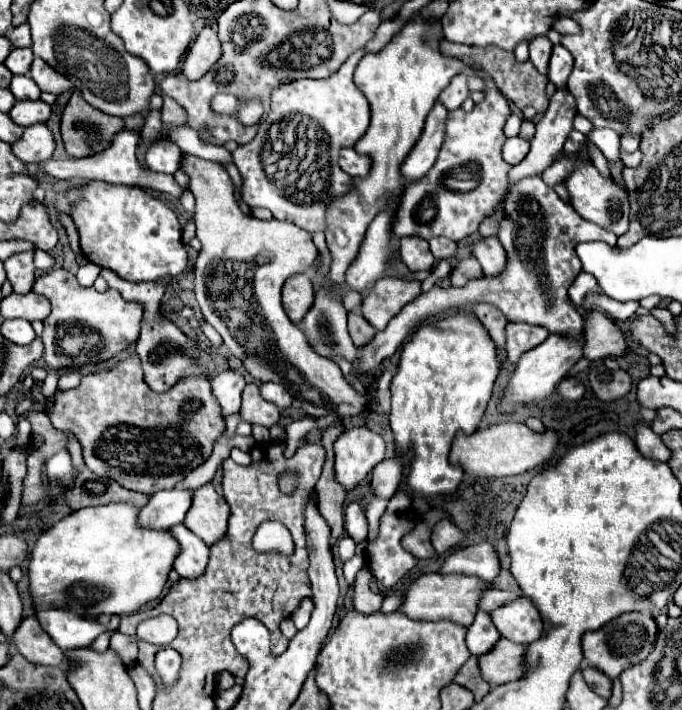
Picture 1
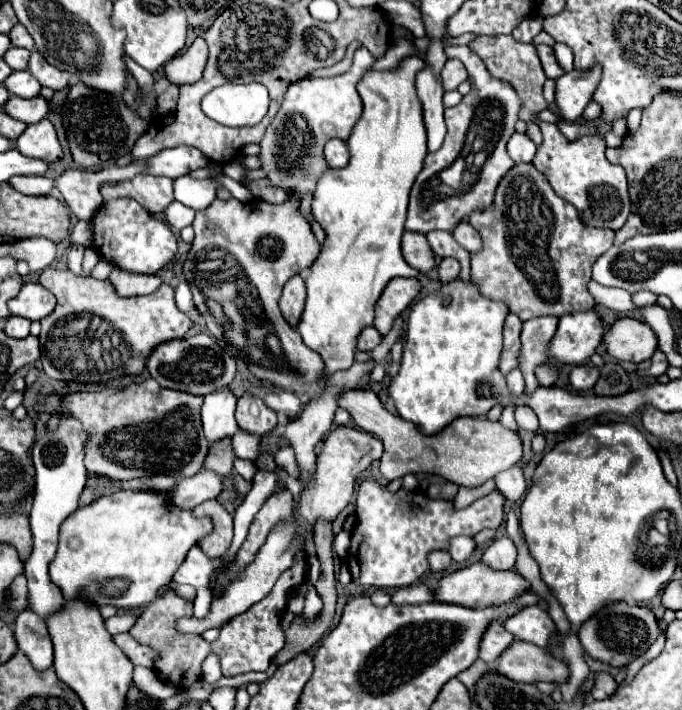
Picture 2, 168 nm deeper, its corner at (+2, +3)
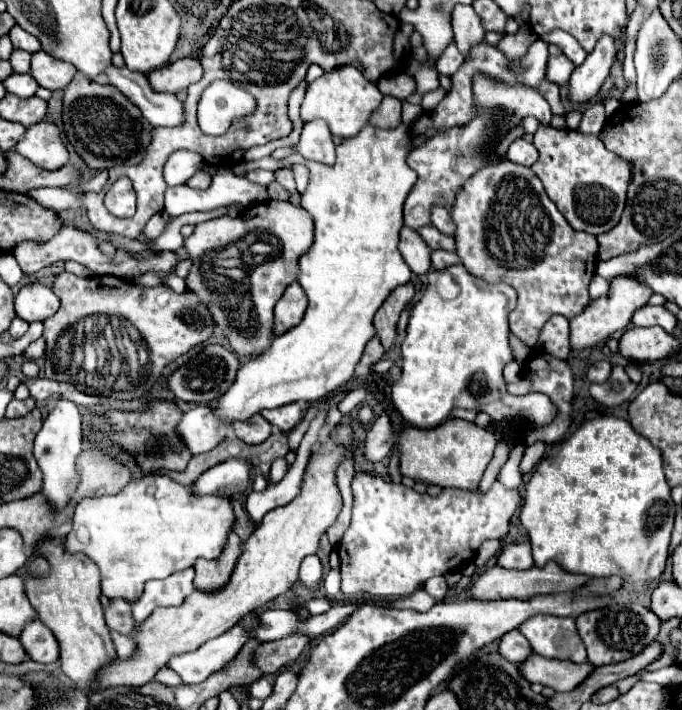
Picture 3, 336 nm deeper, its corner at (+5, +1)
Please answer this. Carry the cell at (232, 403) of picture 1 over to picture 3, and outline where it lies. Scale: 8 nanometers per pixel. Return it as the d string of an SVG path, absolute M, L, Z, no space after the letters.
M193 407L181 417L177 435L193 455L199 455L217 447L225 439L227 429L229 425L219 421L209 407Z

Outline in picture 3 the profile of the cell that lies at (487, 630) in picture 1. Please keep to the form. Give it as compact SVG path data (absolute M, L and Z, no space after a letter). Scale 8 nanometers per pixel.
M515 629L515 631L509 631L507 635L501 637L499 653L513 663L523 663L533 653L533 649L527 647L527 639Z

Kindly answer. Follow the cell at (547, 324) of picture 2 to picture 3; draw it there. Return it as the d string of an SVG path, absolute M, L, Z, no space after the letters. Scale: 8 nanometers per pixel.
M553 315L545 327L539 333L537 347L543 347L551 355L559 359L567 359L571 347L569 347L569 319L563 315Z

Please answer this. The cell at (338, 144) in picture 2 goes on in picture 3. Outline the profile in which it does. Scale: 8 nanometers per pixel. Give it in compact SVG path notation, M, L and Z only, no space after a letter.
M321 119L307 121L301 131L301 141L295 147L276 149L271 156L275 159L284 159L291 154L303 155L305 159L313 159L325 165L335 163L335 143L329 131L329 125Z

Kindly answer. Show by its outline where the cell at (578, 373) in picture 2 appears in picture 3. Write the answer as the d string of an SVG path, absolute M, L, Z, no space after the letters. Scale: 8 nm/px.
M599 361L589 367L587 377L591 383L605 383L605 379L609 379L609 375L611 375L611 369L613 369L613 365L609 361Z

